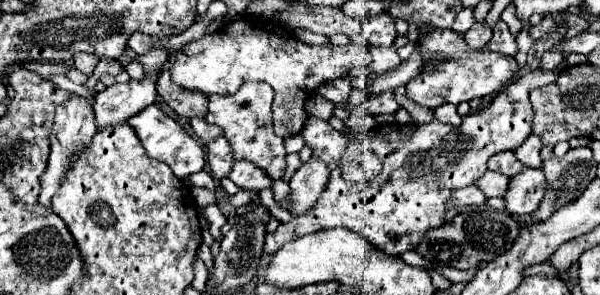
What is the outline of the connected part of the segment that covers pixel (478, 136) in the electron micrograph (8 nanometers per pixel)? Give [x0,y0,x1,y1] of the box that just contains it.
[263,70,555,256]

